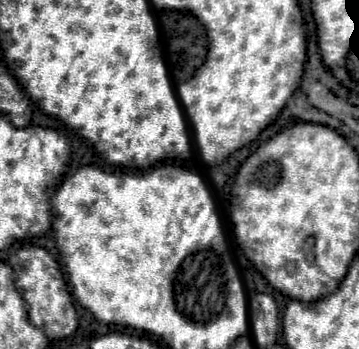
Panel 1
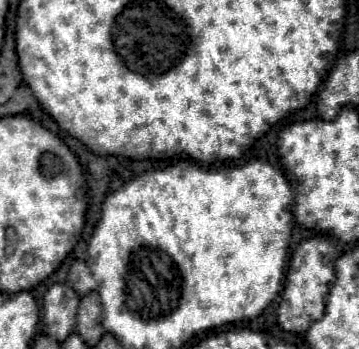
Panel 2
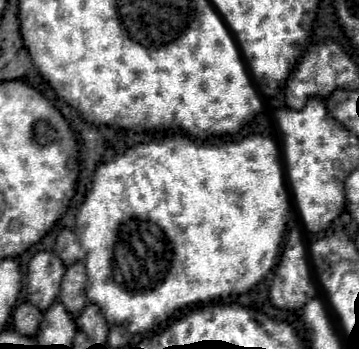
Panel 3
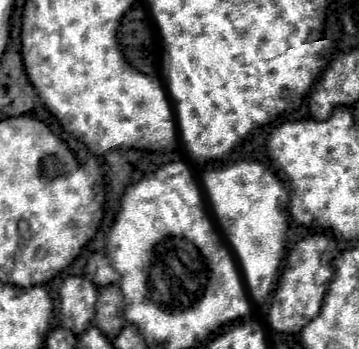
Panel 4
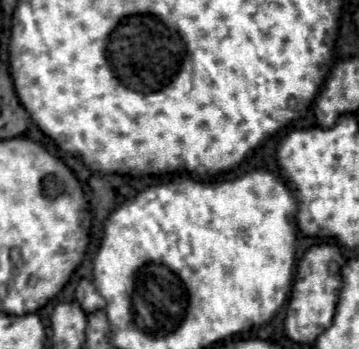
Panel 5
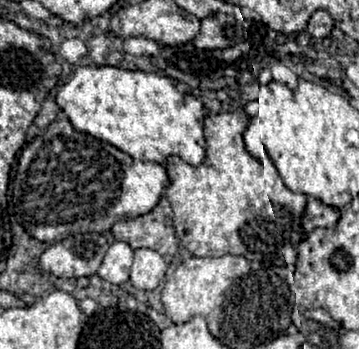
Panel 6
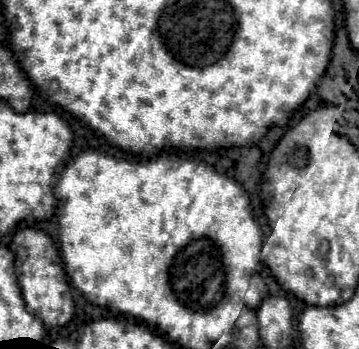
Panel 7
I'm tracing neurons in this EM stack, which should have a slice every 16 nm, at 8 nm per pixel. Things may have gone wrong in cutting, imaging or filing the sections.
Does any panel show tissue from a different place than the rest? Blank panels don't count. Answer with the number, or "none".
6

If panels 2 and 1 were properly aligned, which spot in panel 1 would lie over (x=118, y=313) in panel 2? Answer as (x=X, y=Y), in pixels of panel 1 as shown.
(x=232, y=316)

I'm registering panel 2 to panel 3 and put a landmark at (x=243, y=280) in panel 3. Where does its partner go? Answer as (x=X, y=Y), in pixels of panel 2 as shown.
(x=252, y=304)

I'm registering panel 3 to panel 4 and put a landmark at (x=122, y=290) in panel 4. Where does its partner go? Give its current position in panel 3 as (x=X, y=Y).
(x=87, y=268)

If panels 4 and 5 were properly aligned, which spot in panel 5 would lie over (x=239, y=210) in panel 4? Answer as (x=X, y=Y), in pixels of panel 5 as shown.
(x=252, y=221)

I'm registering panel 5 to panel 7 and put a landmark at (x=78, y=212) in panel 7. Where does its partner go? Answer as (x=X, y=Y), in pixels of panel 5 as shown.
(x=274, y=230)

